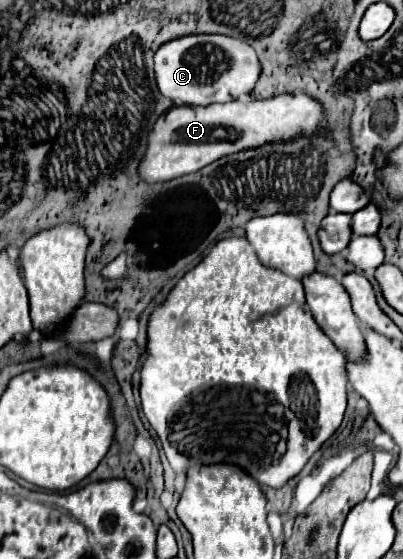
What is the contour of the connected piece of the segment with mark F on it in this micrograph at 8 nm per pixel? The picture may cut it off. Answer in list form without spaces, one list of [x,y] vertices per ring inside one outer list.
[[[304,92],[280,94],[270,100],[260,102],[228,102],[210,106],[174,106],[162,114],[148,138],[144,156],[138,164],[138,176],[146,184],[160,184],[174,180],[178,176],[198,172],[210,162],[240,152],[242,148],[252,148],[264,142],[290,140],[294,136],[312,136],[318,128],[324,128],[324,112],[316,100]]]

